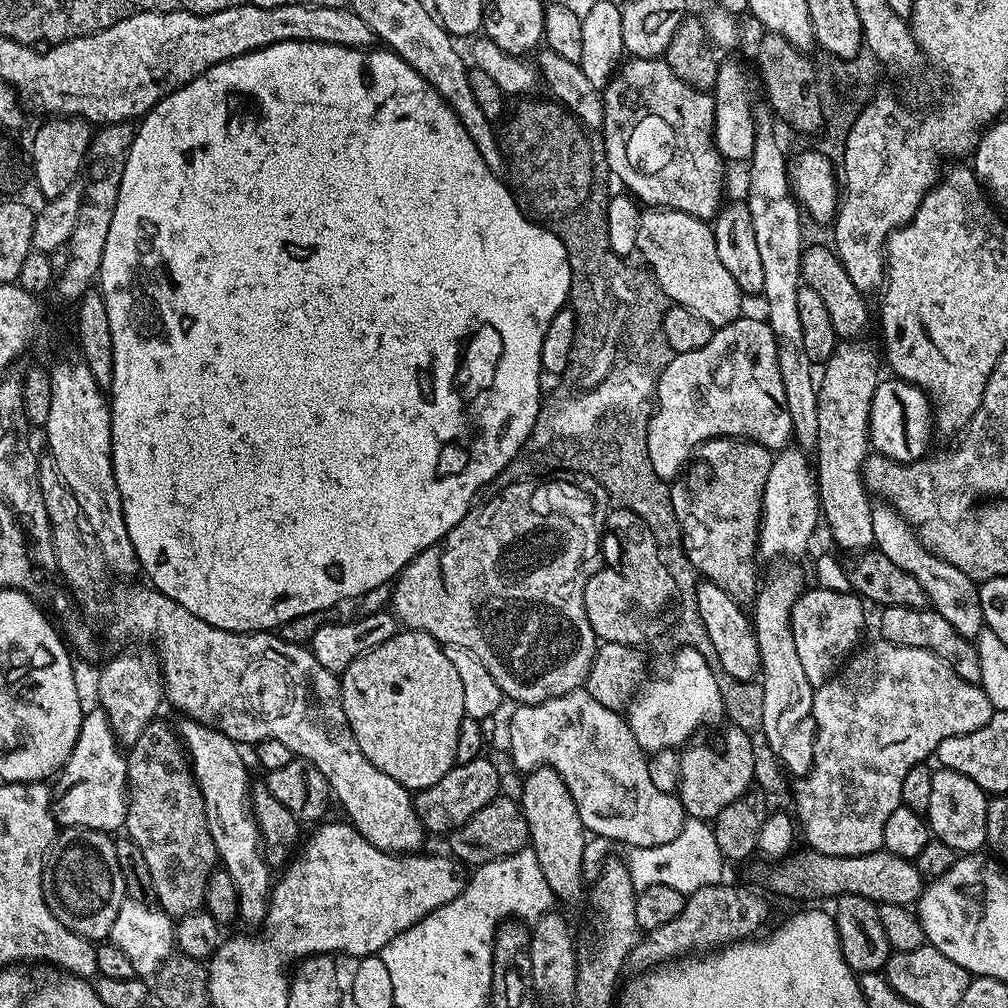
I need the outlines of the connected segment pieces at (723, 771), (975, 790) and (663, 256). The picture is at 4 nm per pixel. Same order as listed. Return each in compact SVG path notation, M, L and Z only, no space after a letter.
M732 726L725 734L724 749L717 756L696 743L689 743L680 752L678 799L689 817L712 822L722 810L726 810L726 806L753 787L754 750L750 738L738 726Z
M949 768L933 771L933 786L930 790L930 806L926 813L931 835L946 842L958 854L976 854L985 847L988 839L986 818L989 797L970 778Z
M646 208L639 215L636 252L643 256L656 284L677 307L704 318L713 329L724 328L743 313L744 294L718 256L713 227L696 216L671 208Z

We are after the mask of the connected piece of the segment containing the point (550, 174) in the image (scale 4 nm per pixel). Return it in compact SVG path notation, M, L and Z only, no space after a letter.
M524 98L519 101L521 104L513 110L504 132L502 128L506 183L512 189L512 194L525 216L538 224L543 224L556 236L560 233L560 216L576 212L576 208L580 208L580 200L584 200L584 192L588 192L588 171L594 167L592 148L588 145L589 133L584 125L575 120L561 104L557 104L551 98L530 99L534 98Z

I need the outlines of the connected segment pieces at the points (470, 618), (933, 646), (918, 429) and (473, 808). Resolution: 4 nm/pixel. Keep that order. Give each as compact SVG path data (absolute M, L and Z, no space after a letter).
M535 479L518 481L508 489L495 493L489 504L482 505L480 509L477 507L471 514L463 516L437 544L432 544L425 552L418 553L402 569L390 588L391 611L405 629L430 634L441 646L453 644L462 646L462 650L470 650L470 654L474 654L478 662L482 662L482 666L490 670L490 678L498 682L505 697L509 701L516 700L517 705L541 704L550 698L558 698L568 692L583 689L598 647L596 635L590 626L590 618L586 618L584 591L586 582L590 582L590 578L602 567L601 525L590 515L590 503L567 496L556 484L536 483L540 482Z
M893 604L885 607L880 616L880 633L879 635L885 640L898 646L910 646L911 648L921 648L930 654L934 654L958 678L962 678L971 684L979 684L982 678L982 664L978 662L978 650L975 643L969 637L958 634L942 614L938 614L931 607L907 608Z
M899 378L887 379L877 383L870 402L868 438L879 455L903 464L913 464L916 460L925 459L929 451L928 439L934 436L932 405L928 402L928 395L918 385L908 384Z
M487 758L456 764L434 786L415 793L416 817L429 833L451 834L474 818L483 807L500 796L501 792L500 772Z

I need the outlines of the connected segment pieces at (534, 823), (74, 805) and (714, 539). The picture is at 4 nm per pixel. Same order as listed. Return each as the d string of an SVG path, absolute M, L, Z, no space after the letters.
M538 768L525 775L523 780L524 789L518 795L518 803L529 826L530 847L538 856L555 899L560 904L576 904L586 896L582 868L586 829L578 814L578 806L574 806L574 798L566 782L553 768Z
M99 706L93 707L93 712L92 709L85 711L72 757L64 763L54 780L54 815L57 825L119 833L128 813L127 786L128 757L125 749L112 733L104 711Z
M718 436L697 446L695 455L708 467L708 485L687 504L677 499L676 517L680 523L682 547L701 577L718 585L737 602L751 601L758 591L756 560L760 535L760 507L764 501L766 478L772 469L773 453L752 440L734 436Z

